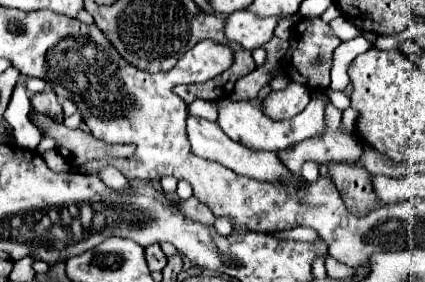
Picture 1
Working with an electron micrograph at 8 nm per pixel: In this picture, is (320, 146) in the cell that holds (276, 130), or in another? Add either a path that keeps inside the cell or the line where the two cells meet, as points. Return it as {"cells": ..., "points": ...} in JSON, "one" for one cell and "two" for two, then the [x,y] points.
{"cells":"two","points":[[277,152],[286,150],[292,145],[300,144],[310,137],[326,134],[328,122],[325,115],[325,106],[329,100]]}

